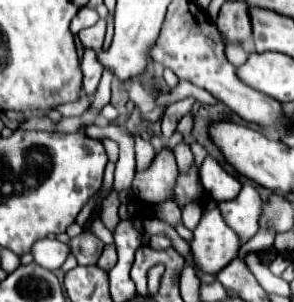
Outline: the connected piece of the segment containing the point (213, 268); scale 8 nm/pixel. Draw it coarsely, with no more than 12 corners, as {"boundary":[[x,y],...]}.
{"boundary":[[217,208],[193,230],[195,268],[217,276],[239,254],[239,238]]}

